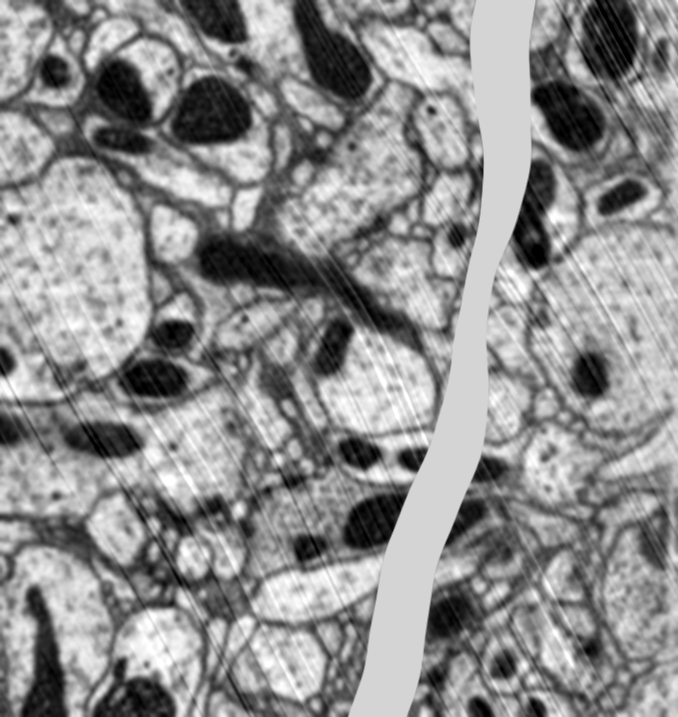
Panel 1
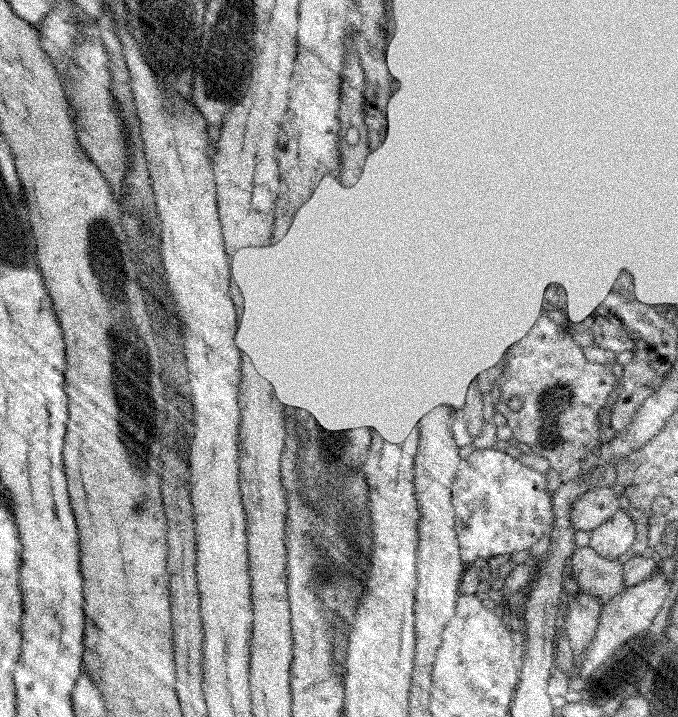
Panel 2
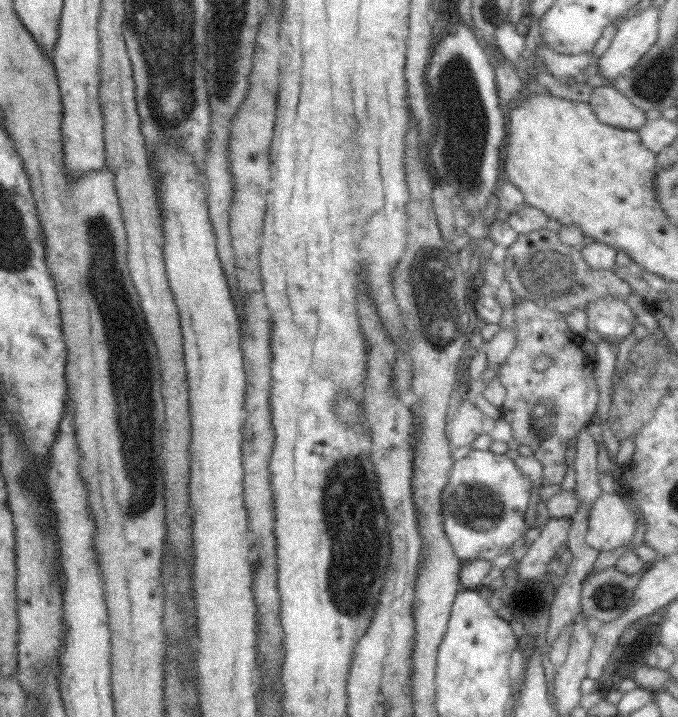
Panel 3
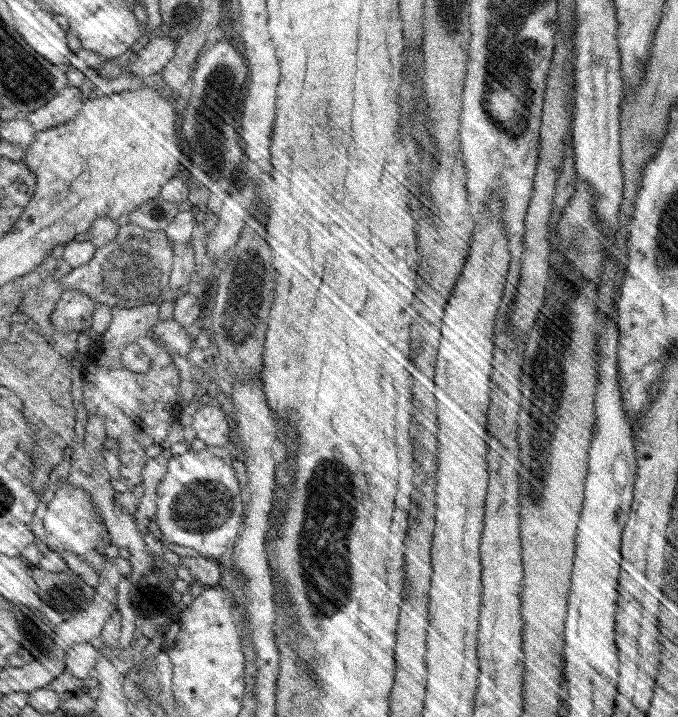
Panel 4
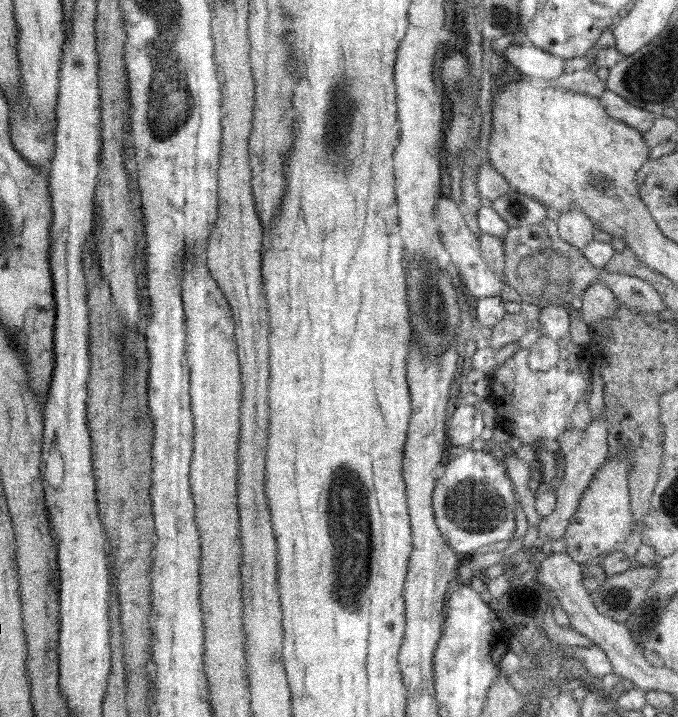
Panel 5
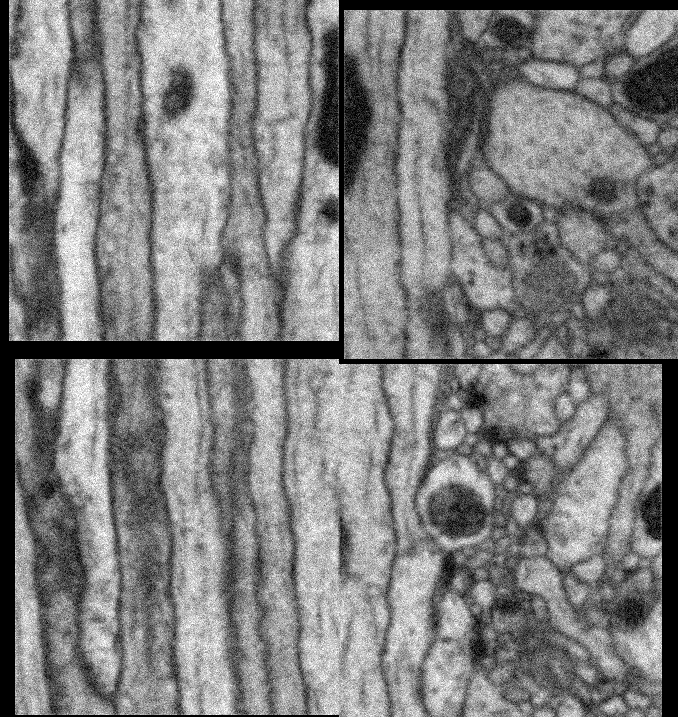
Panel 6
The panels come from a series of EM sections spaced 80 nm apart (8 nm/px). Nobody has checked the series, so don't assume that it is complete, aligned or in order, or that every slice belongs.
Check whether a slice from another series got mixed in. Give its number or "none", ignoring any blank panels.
1

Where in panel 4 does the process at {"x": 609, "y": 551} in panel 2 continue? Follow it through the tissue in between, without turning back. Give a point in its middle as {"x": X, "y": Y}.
{"x": 69, "y": 523}

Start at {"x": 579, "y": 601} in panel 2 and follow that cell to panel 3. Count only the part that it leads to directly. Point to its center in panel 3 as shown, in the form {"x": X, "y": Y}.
{"x": 568, "y": 690}

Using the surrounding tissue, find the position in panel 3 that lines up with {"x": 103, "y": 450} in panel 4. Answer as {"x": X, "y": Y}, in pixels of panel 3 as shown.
{"x": 574, "y": 450}

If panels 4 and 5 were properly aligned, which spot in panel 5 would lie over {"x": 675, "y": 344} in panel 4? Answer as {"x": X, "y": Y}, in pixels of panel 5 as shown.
{"x": 2, "y": 344}

